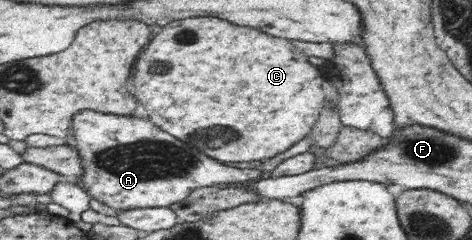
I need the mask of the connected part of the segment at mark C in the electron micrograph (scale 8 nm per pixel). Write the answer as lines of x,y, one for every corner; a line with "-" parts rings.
187,18
187,20
183,20
183,22
171,22
171,24
167,24
165,28
161,28
161,32
147,44
147,48
142,50
141,54
136,58
137,62
134,62
135,73
132,73
134,86
133,96
137,98
137,100
141,102
141,106
147,110
147,112
143,110
143,115
151,120
154,125
157,124
161,130
169,132
171,136
175,136
175,138
179,138
179,140
189,140
189,136
193,134
193,130
198,130
199,143
197,143
198,146
197,144
195,144
195,146
197,148
208,148
200,153
205,154
205,156
211,158
211,160
217,160
221,163
268,161
279,154
285,153
288,148
291,148
300,140
303,140
305,136
310,135
309,132
311,132
311,129
315,126
321,114
321,108
323,108
325,104
326,93
323,91
323,87
326,82
319,75
319,68
311,64
311,62
307,60
307,57
308,56
305,56
301,51
297,50
295,46
291,48
291,42
289,42
289,40
271,38
271,36
259,32
259,30
253,30
253,28
235,26
235,24
229,24
229,22
219,20
219,18

